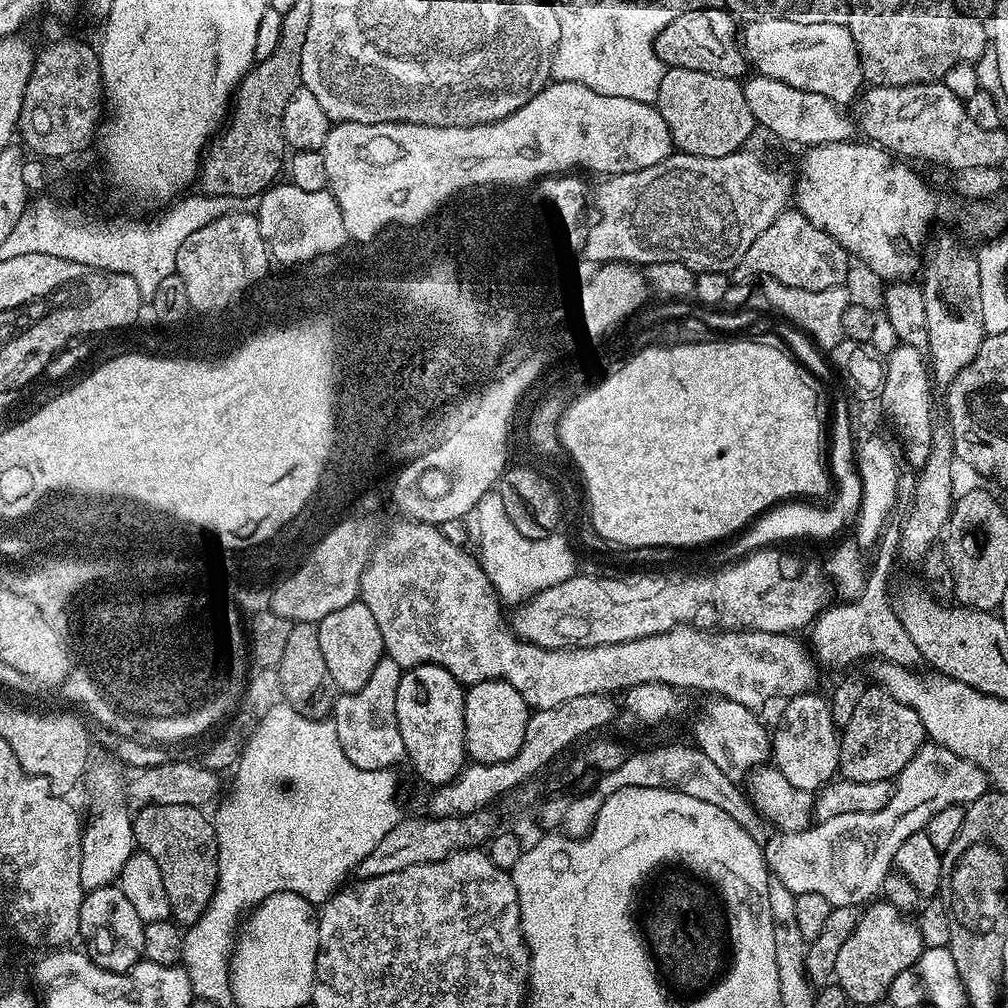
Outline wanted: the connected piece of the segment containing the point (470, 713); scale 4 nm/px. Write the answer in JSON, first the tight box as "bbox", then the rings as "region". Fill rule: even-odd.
{"bbox":[464,680,530,764],"region":[[[487,680],[471,685],[464,694],[464,725],[466,726],[466,750],[468,760],[477,764],[506,762],[517,755],[526,736],[530,709],[505,680]]]}

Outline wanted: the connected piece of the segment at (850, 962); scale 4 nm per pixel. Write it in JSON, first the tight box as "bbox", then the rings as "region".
{"bbox":[834,899,924,1005],"region":[[[877,899],[861,911],[860,921],[854,926],[854,934],[850,934],[842,950],[838,950],[834,962],[835,983],[840,985],[853,1005],[876,1004],[887,997],[894,978],[918,962],[924,949],[922,934],[915,919],[899,912],[887,900]]]}

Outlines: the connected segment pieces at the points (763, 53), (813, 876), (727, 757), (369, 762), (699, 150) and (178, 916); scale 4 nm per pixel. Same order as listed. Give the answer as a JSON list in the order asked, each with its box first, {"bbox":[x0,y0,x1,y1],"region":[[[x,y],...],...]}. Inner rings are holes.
[{"bbox":[740,19,863,106],"region":[[[758,19],[749,21],[740,37],[741,48],[759,75],[777,78],[798,90],[821,94],[841,106],[847,105],[856,94],[858,96],[860,86],[863,87],[860,55],[852,32],[845,24]]]},{"bbox":[763,742,989,908],"region":[[[925,742],[896,776],[892,796],[886,806],[882,806],[882,810],[838,814],[813,823],[802,832],[784,832],[780,836],[772,836],[768,841],[763,841],[764,860],[775,879],[783,882],[796,896],[822,894],[822,898],[826,898],[826,902],[830,902],[833,908],[864,906],[879,893],[882,882],[893,871],[898,846],[902,846],[902,842],[906,842],[910,834],[925,831],[930,818],[934,818],[938,810],[946,810],[946,806],[951,804],[973,804],[989,791],[988,775],[978,766],[974,766],[974,762],[960,758],[958,754],[954,754],[954,750],[948,750],[946,746]]]},{"bbox":[695,698,772,781],"region":[[[712,698],[709,701],[696,720],[695,743],[704,751],[706,758],[710,758],[710,762],[717,764],[722,774],[731,780],[743,781],[752,769],[761,767],[769,759],[772,751],[769,729],[764,729],[763,722],[756,717],[759,715],[753,709],[738,702],[723,698]]]},{"bbox":[334,658,405,770],"region":[[[385,658],[378,662],[374,674],[370,674],[362,690],[337,695],[334,723],[340,733],[340,745],[346,758],[350,758],[350,762],[354,762],[354,766],[362,770],[392,770],[397,767],[395,764],[399,760],[405,759],[404,743],[396,717],[398,682],[401,675],[402,669],[398,662]]]},{"bbox":[654,68,758,158],"region":[[[668,68],[662,78],[662,86],[658,86],[658,98],[654,106],[662,114],[675,147],[688,156],[722,158],[726,154],[734,154],[747,145],[744,143],[751,138],[752,131],[758,128],[754,114],[750,114],[750,106],[746,106],[746,94],[741,81],[718,74],[706,74],[702,70]]]},{"bbox":[132,804,218,926],"region":[[[146,804],[135,813],[132,821],[135,847],[141,852],[148,852],[150,858],[158,862],[158,871],[162,873],[162,886],[166,886],[166,898],[170,898],[171,919],[181,926],[196,924],[198,918],[206,914],[206,906],[210,906],[210,898],[214,898],[218,882],[216,826],[209,817],[207,820],[200,812],[203,811],[191,804]]]}]

